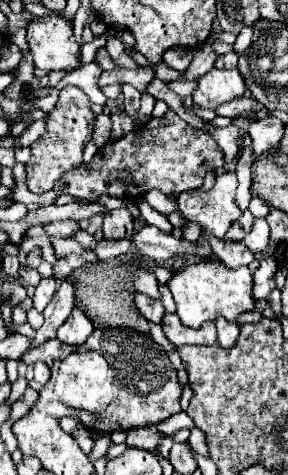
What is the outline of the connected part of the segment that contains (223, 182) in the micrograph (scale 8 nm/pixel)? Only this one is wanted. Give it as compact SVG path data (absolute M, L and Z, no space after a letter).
M224 172L216 176L216 184L210 192L202 192L200 188L182 192L176 202L184 218L198 222L214 236L224 236L228 226L244 214L234 200L236 186L236 174Z

